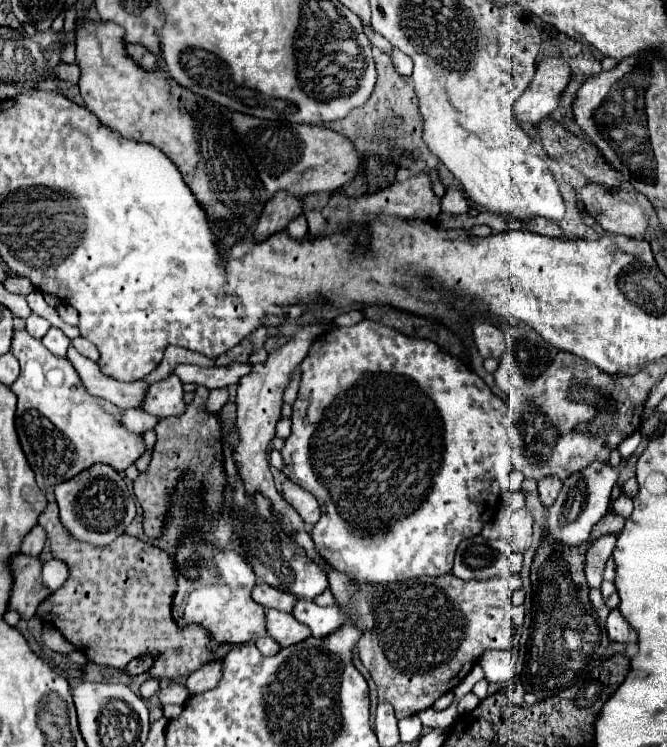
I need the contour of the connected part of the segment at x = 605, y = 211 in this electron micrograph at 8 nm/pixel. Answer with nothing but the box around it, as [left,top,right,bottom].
[579,186,647,236]

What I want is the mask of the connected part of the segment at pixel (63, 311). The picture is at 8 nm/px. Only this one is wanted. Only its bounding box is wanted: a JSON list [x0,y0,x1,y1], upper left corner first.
[56,303,77,326]

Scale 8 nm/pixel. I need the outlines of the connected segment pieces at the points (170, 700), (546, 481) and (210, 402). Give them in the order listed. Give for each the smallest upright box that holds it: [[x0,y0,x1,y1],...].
[[159,684,189,704],[539,478,563,508],[207,388,227,412]]

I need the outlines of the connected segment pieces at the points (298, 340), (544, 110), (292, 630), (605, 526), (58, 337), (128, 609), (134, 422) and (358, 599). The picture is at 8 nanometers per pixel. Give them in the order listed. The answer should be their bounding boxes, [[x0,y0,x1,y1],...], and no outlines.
[[235,320,329,562],[513,58,569,124],[267,610,311,646],[591,510,625,540],[41,328,71,356],[37,502,217,680],[121,408,159,434],[325,568,513,718]]

